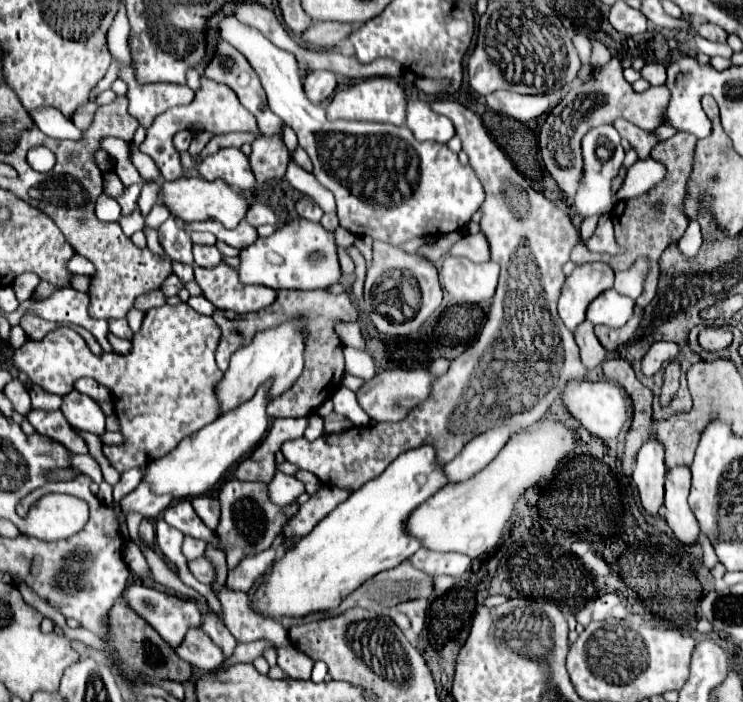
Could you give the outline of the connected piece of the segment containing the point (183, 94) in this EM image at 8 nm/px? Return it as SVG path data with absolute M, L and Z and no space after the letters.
M132 65L120 69L120 79L128 85L128 112L138 119L138 123L148 129L160 113L176 107L190 105L194 101L192 89L182 89L182 85L172 83L152 83L140 85L136 81Z

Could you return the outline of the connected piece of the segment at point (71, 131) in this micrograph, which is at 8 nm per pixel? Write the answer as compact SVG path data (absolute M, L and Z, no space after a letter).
M44 107L44 109L32 109L30 111L32 121L36 127L54 139L81 139L81 131L70 121L70 117L64 117L58 109Z

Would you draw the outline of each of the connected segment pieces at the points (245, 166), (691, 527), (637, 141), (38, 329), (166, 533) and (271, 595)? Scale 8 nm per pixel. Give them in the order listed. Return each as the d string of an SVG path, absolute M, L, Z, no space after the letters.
M220 149L214 155L208 155L204 159L192 157L190 153L180 153L184 169L194 169L202 179L214 181L214 179L224 179L230 183L234 189L240 191L250 191L256 185L254 173L250 169L248 157L240 149Z
M674 467L666 473L666 497L664 497L664 517L674 531L676 539L682 543L694 543L698 537L698 521L688 505L690 493L690 469Z
M618 119L618 121L614 123L614 127L616 127L616 131L620 133L620 137L624 137L624 139L630 141L630 145L638 151L638 157L640 157L640 159L646 159L646 157L650 155L650 149L658 143L658 139L656 139L652 133L646 133L646 131L638 129L636 125L630 125L630 123L624 121L624 119Z
M26 315L24 321L20 323L20 327L26 331L28 339L40 339L40 337L46 337L50 331L54 331L54 329L60 326L62 325L42 321L42 319L34 317L34 315Z
M164 519L156 521L156 543L158 543L160 551L176 566L181 581L202 594L206 598L208 605L218 615L222 616L221 603L220 601L217 603L217 598L211 586L199 582L189 571L187 561L181 552L182 537L184 535L178 533L174 527L168 527L168 523Z
M430 445L412 449L394 459L382 475L364 483L344 503L330 511L318 525L302 537L294 549L274 561L264 585L250 601L252 609L270 619L282 615L304 617L312 611L326 611L366 579L380 571L394 569L422 545L418 537L406 533L406 521L428 497L448 483L444 467L436 461L436 449Z

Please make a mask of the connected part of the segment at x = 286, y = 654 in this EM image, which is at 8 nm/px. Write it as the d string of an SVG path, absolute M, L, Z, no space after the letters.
M294 645L278 647L276 651L278 651L278 665L286 671L290 679L310 679L314 661L308 655L300 653Z

